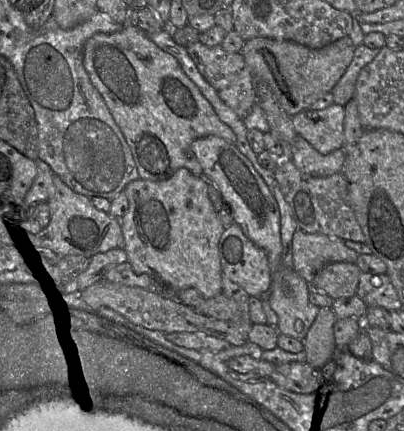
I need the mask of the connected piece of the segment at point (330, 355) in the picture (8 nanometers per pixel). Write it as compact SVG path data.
M321 307L303 342L303 351L308 364L321 368L335 357L337 346L334 324L338 317L331 307Z

